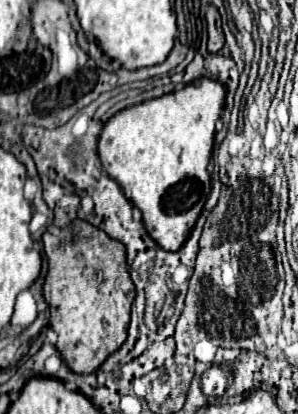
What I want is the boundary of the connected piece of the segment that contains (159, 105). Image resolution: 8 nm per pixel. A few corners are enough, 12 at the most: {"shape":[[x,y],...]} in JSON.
{"shape":[[198,78],[120,110],[104,170],[164,250],[210,194],[226,88]]}

